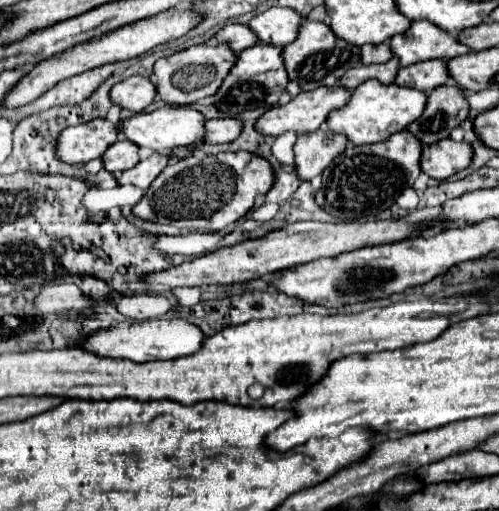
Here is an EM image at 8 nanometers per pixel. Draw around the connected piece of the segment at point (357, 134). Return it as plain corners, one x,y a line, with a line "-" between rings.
370,79
352,91
352,99
342,109
330,113
326,125
336,133
346,135
348,141
356,145
386,141
390,135
406,129
410,123
414,123
422,115
426,107
426,99
428,97
424,91
400,87
396,83
384,85
384,83
378,83
376,79

